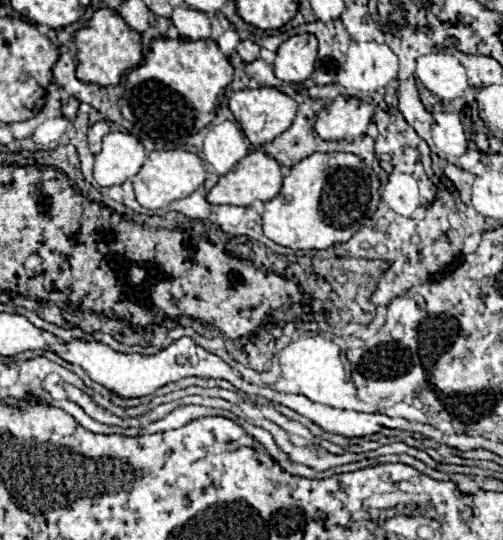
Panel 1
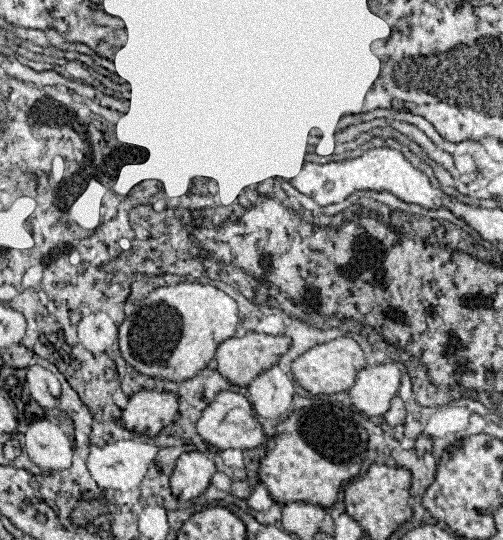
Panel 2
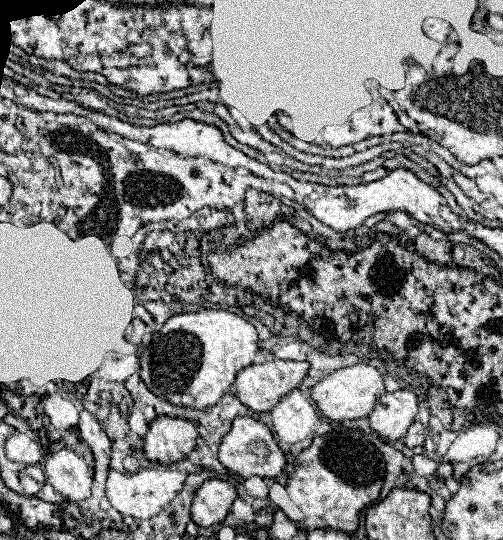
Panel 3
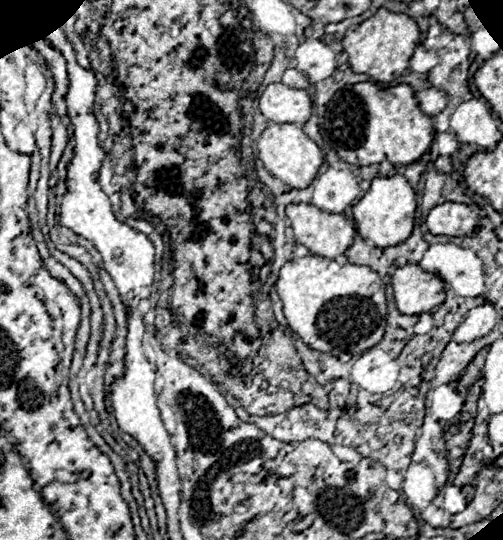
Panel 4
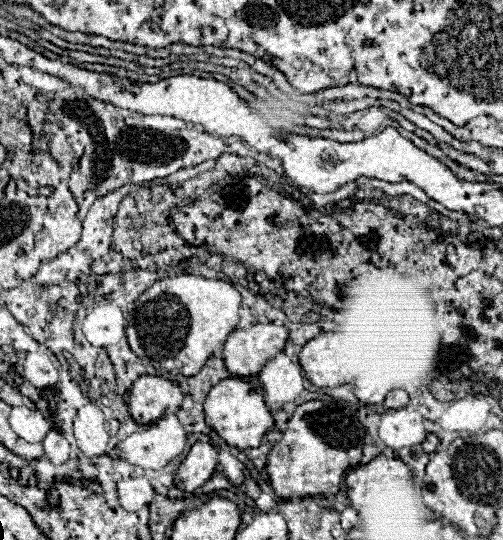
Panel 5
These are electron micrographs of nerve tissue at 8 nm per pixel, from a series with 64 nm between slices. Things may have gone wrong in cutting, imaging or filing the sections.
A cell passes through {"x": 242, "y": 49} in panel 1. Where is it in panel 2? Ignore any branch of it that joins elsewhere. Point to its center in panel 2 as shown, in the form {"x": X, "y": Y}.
{"x": 242, "y": 490}

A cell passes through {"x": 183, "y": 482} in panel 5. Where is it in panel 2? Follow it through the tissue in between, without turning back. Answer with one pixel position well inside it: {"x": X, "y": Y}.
{"x": 193, "y": 474}

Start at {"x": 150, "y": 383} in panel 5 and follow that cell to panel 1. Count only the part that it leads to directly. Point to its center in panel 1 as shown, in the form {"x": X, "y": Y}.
{"x": 346, "y": 117}

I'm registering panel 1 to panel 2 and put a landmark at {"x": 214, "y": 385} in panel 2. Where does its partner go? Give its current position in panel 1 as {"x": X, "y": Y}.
{"x": 280, "y": 152}

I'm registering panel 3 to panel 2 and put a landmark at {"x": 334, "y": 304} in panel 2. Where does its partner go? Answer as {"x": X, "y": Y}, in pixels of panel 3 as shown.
{"x": 352, "y": 332}

